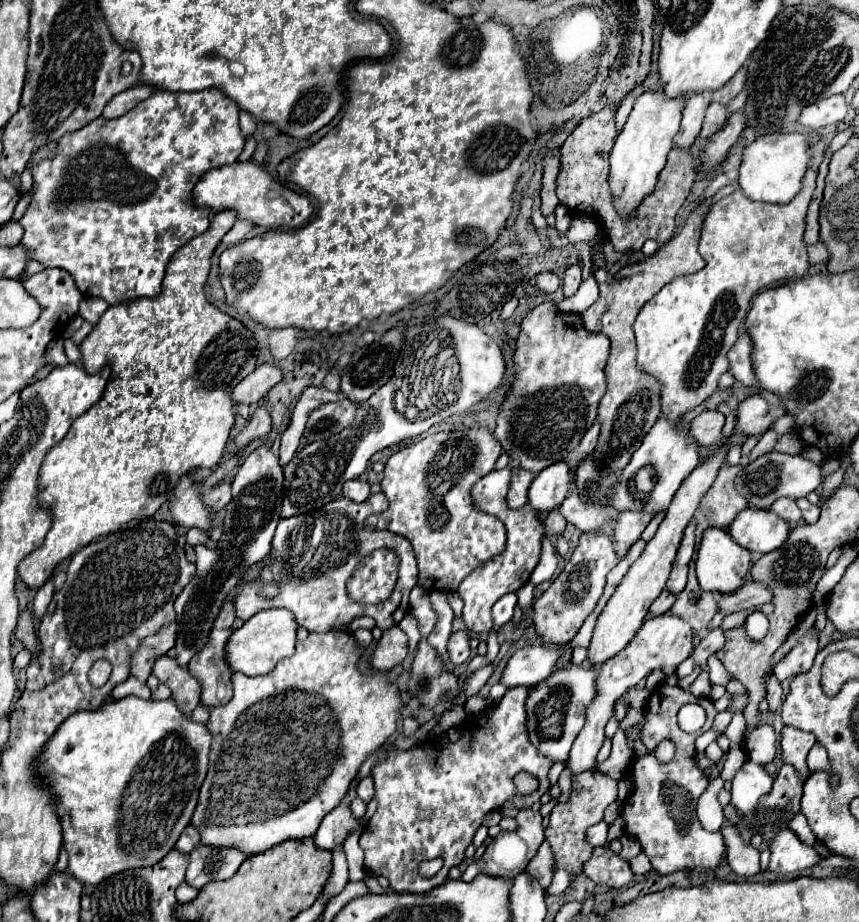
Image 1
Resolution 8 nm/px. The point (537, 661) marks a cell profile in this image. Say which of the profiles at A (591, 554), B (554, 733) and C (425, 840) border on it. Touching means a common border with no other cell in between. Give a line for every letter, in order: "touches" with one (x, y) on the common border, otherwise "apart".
A: touches (553, 644)
B: touches (543, 679)
C: touches (519, 685)

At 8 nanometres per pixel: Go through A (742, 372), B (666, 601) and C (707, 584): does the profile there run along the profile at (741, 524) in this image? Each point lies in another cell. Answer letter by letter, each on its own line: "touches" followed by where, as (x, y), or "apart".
A: apart
B: apart
C: touches (737, 542)

